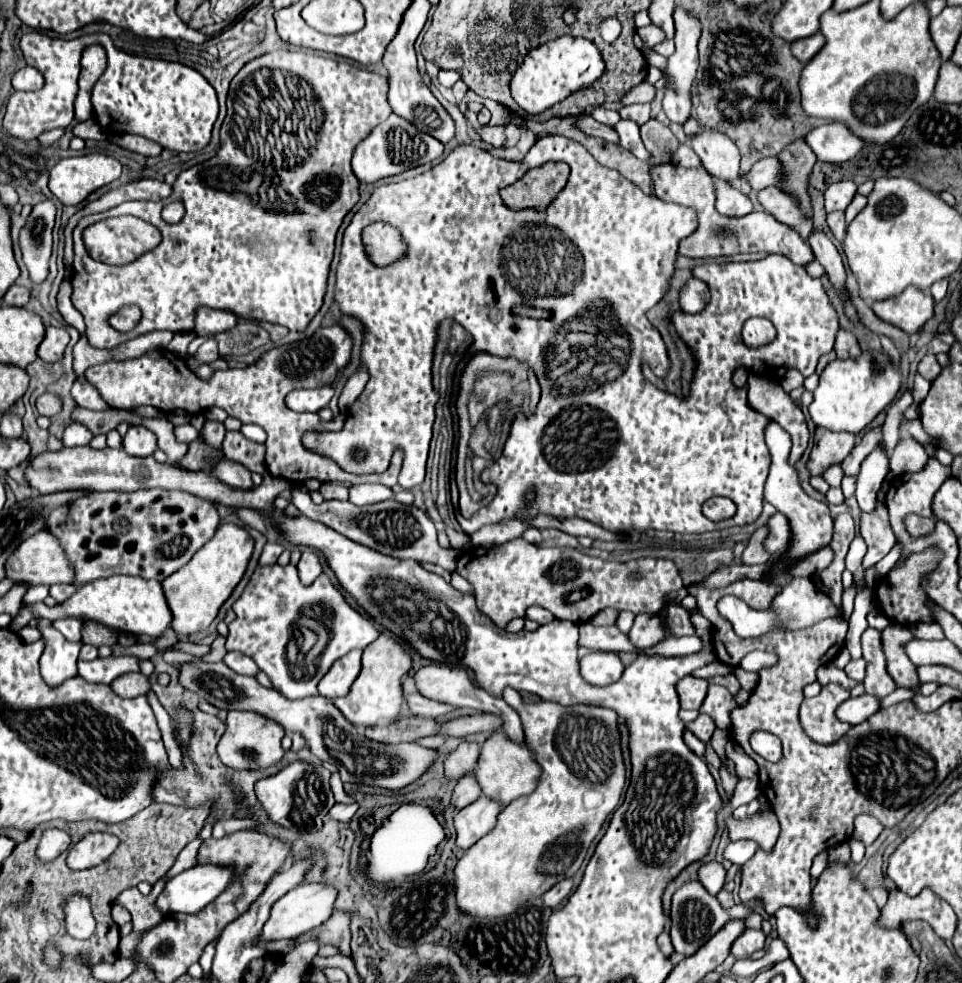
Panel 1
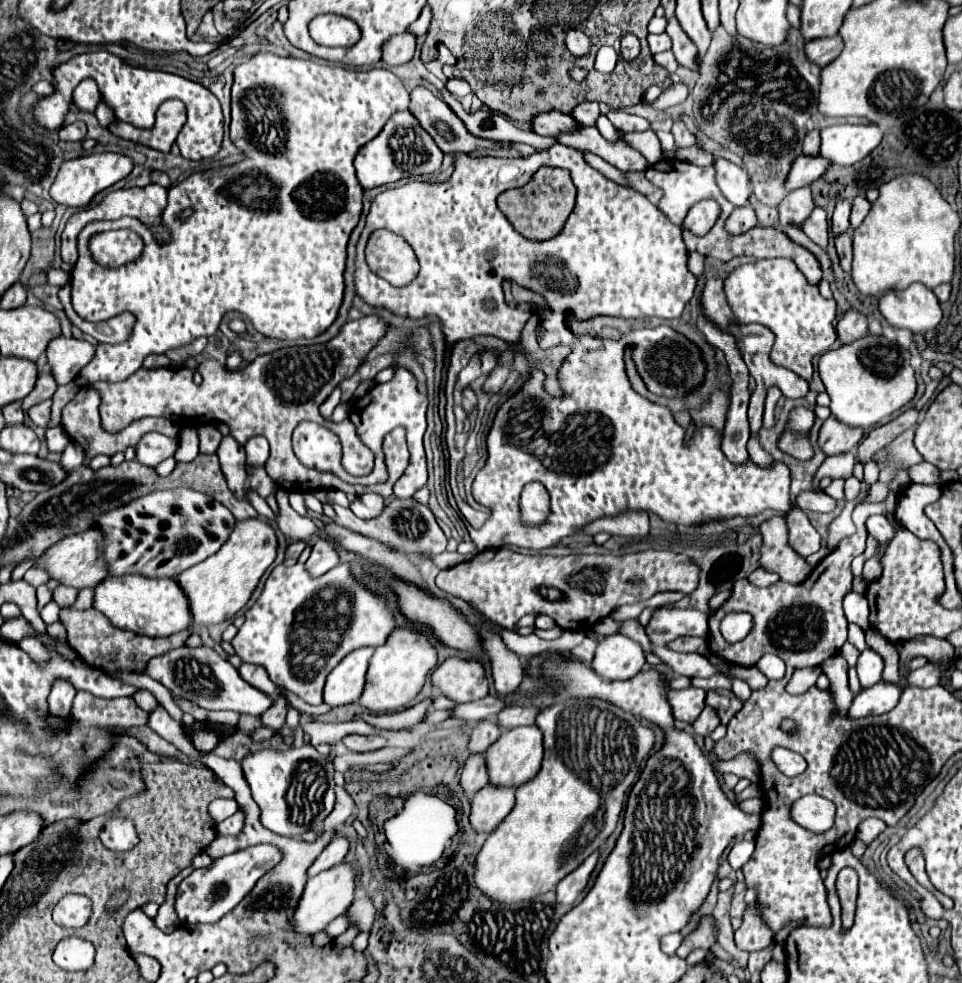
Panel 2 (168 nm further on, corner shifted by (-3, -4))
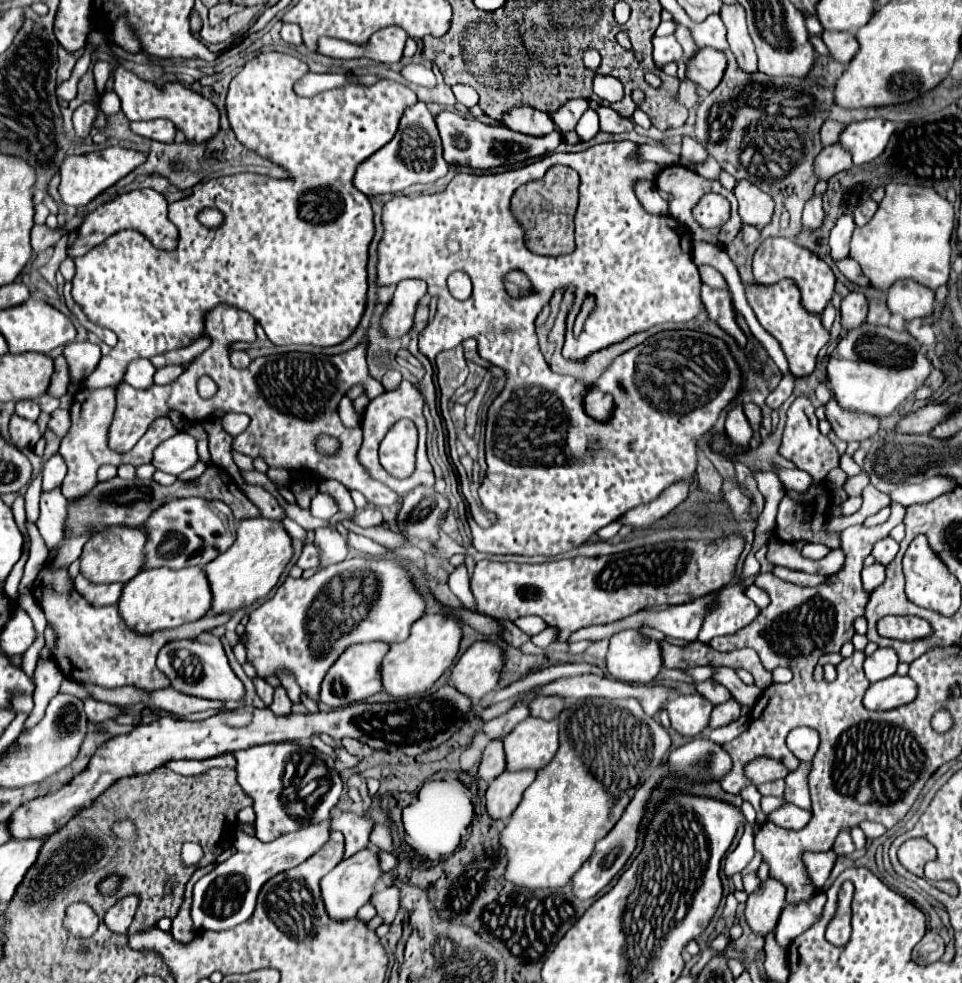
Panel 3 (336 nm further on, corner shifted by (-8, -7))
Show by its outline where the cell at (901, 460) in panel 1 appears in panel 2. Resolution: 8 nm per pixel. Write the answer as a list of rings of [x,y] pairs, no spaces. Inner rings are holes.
[[[918,463],[910,467],[910,477],[914,483],[924,483],[924,485],[940,485],[940,469],[936,469],[932,463]]]

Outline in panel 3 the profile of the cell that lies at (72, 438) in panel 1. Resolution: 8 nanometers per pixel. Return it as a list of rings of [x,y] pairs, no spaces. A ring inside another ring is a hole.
[[[61,486],[43,492],[39,506],[41,506],[41,514],[37,520],[37,528],[47,548],[53,548],[63,538],[63,522],[67,514],[67,500],[61,494]]]

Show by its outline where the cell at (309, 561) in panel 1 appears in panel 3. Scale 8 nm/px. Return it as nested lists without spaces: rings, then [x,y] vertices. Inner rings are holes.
[[[317,528],[315,546],[319,550],[319,568],[327,568],[347,558],[347,540],[335,528]]]

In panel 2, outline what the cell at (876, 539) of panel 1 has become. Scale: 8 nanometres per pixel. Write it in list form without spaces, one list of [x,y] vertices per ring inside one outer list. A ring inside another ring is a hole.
[[[880,545],[880,553],[876,555],[876,557],[872,557],[872,559],[868,559],[866,561],[866,565],[864,565],[864,579],[870,583],[870,581],[874,581],[874,579],[878,579],[880,577],[880,573],[882,573],[882,567],[880,567],[880,557],[882,557],[882,553],[884,553],[884,545]]]

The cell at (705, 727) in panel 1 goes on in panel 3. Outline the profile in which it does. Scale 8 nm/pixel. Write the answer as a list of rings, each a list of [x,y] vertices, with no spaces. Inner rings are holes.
[[[731,700],[731,702],[719,704],[719,706],[713,708],[711,718],[709,718],[709,726],[707,726],[707,728],[709,728],[709,730],[719,728],[719,726],[725,726],[725,724],[737,720],[737,718],[739,718],[739,702]]]

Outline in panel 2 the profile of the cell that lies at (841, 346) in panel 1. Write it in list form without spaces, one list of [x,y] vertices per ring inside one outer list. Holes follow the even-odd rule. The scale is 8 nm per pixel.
[[[856,309],[844,311],[840,315],[840,319],[838,319],[836,333],[842,339],[842,343],[852,343],[852,341],[864,337],[868,333],[868,319],[866,319],[866,315],[856,311]]]

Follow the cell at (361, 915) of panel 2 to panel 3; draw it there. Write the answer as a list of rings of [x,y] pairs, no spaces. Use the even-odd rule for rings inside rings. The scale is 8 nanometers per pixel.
[[[389,886],[383,892],[373,894],[371,904],[375,906],[377,914],[383,918],[383,924],[391,924],[395,914],[397,914],[397,908],[399,908],[399,892],[397,892],[397,888]]]

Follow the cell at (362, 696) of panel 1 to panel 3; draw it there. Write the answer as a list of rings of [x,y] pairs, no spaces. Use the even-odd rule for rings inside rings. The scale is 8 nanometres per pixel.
[[[441,614],[421,616],[411,626],[409,638],[391,646],[389,652],[385,654],[381,664],[383,690],[395,700],[427,692],[437,682],[437,678],[453,664],[459,652],[459,640],[461,640],[461,630],[453,616],[441,616]]]

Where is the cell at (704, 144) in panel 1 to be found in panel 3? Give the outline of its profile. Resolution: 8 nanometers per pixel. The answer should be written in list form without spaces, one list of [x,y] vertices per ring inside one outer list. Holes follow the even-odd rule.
[[[739,180],[733,188],[737,200],[739,200],[739,216],[745,224],[753,224],[757,228],[763,228],[773,214],[773,200],[767,196],[767,192],[761,192],[753,182]]]

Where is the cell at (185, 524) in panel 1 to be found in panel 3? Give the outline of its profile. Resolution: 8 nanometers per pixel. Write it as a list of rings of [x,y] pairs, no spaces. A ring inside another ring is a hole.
[[[175,498],[161,504],[145,520],[141,530],[147,536],[143,570],[167,566],[181,570],[189,566],[205,566],[219,554],[223,554],[235,542],[235,518],[227,504],[221,500],[205,498]]]

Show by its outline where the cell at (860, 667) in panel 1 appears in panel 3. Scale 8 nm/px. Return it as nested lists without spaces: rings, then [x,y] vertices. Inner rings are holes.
[[[877,648],[871,656],[865,658],[863,662],[863,668],[865,668],[865,676],[867,680],[873,684],[873,682],[879,682],[883,678],[889,678],[897,672],[897,654],[895,650],[891,648]]]

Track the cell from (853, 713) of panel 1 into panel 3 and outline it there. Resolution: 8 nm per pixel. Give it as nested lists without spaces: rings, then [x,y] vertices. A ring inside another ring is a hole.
[[[893,674],[885,680],[879,680],[877,684],[871,684],[865,698],[863,706],[867,710],[893,710],[903,704],[909,704],[917,694],[917,686],[909,676],[899,676]]]

